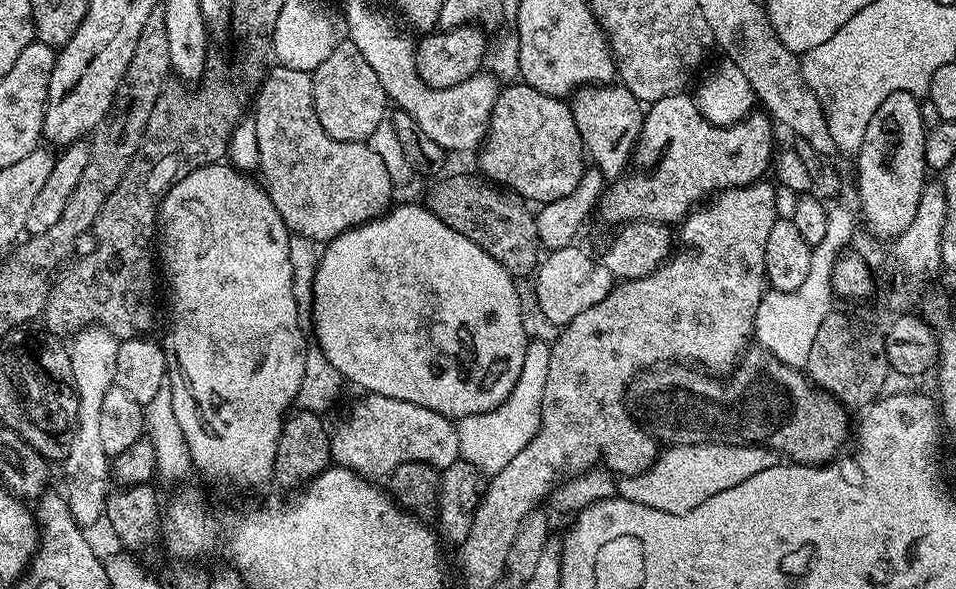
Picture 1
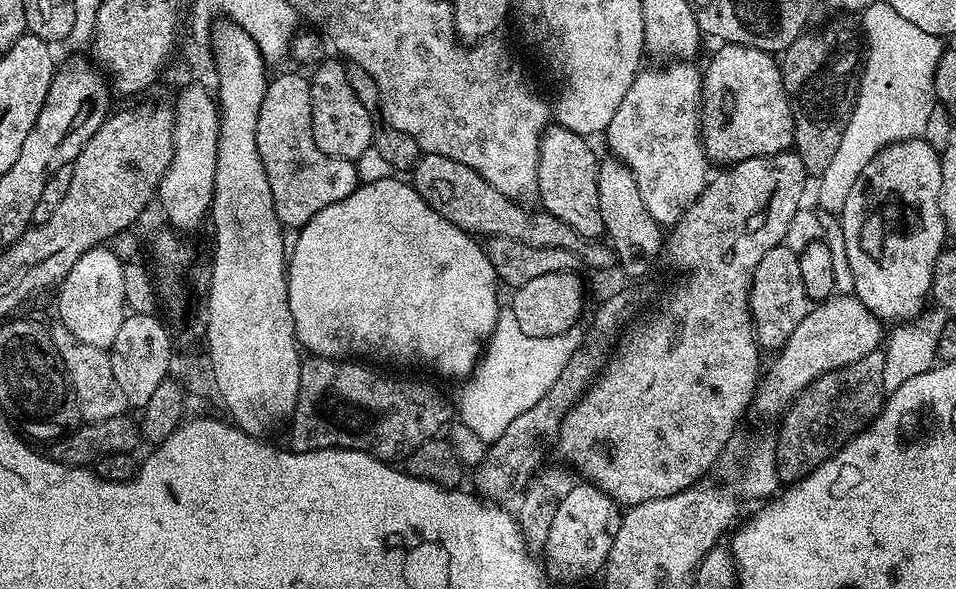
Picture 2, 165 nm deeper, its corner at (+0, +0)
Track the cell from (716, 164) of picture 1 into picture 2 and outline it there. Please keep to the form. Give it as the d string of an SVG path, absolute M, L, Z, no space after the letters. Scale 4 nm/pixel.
M721 43L719 47L720 49L709 58L708 65L703 65L702 79L700 82L700 98L702 103L698 108L698 115L700 118L700 139L704 142L704 155L708 157L713 165L720 164L716 166L731 166L738 162L742 162L746 158L773 156L779 152L789 151L794 145L794 114L792 113L788 95L784 89L777 57L771 52L764 52L752 45Z

